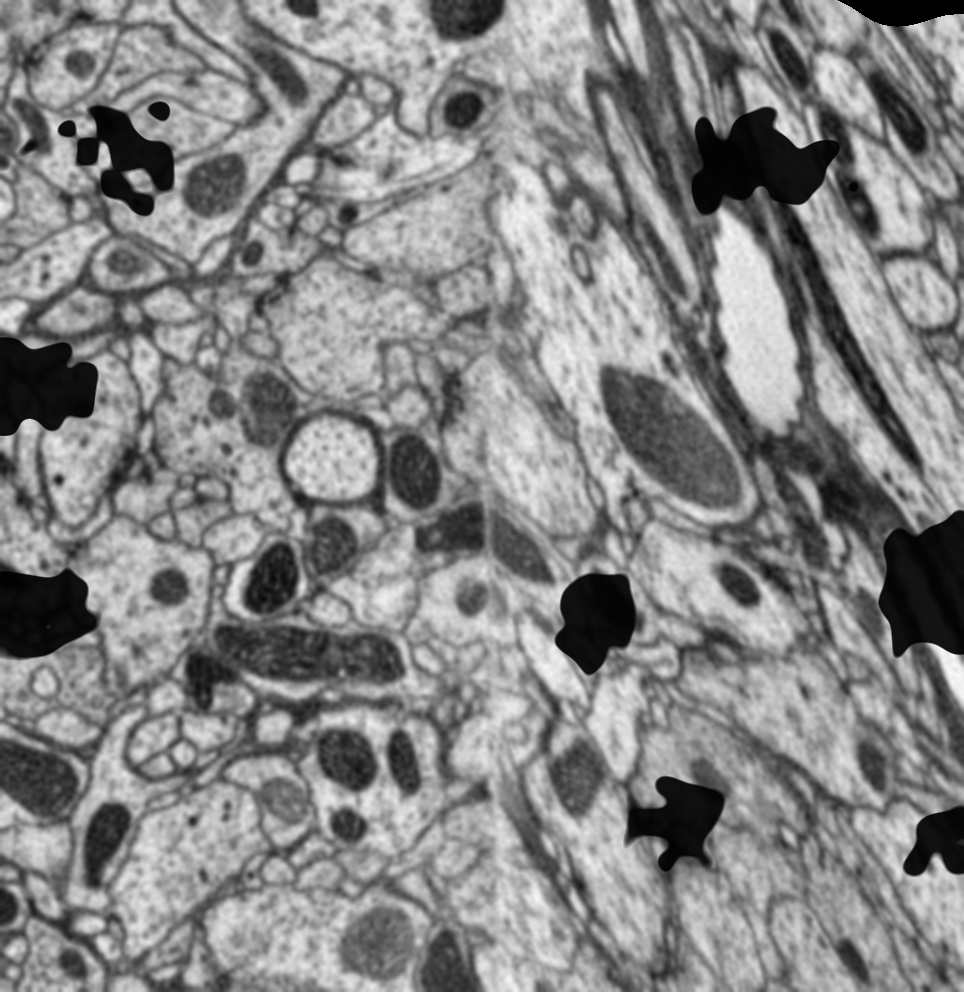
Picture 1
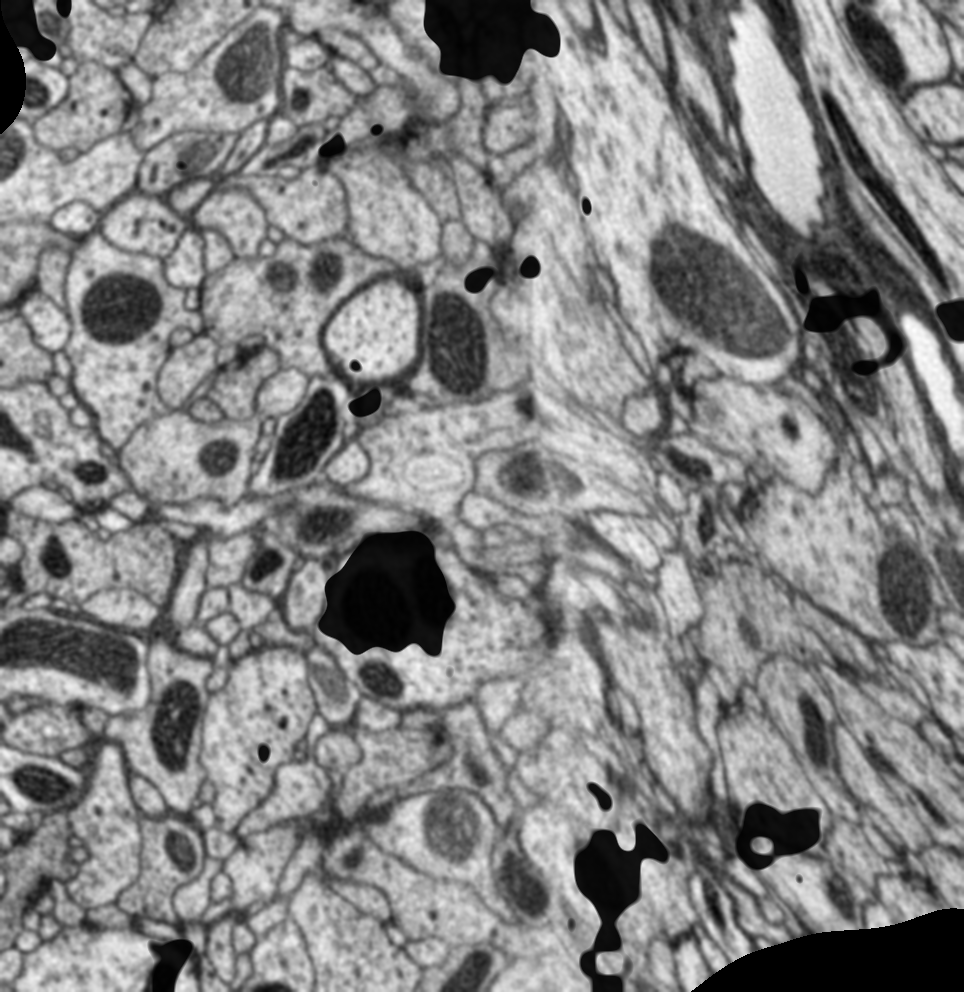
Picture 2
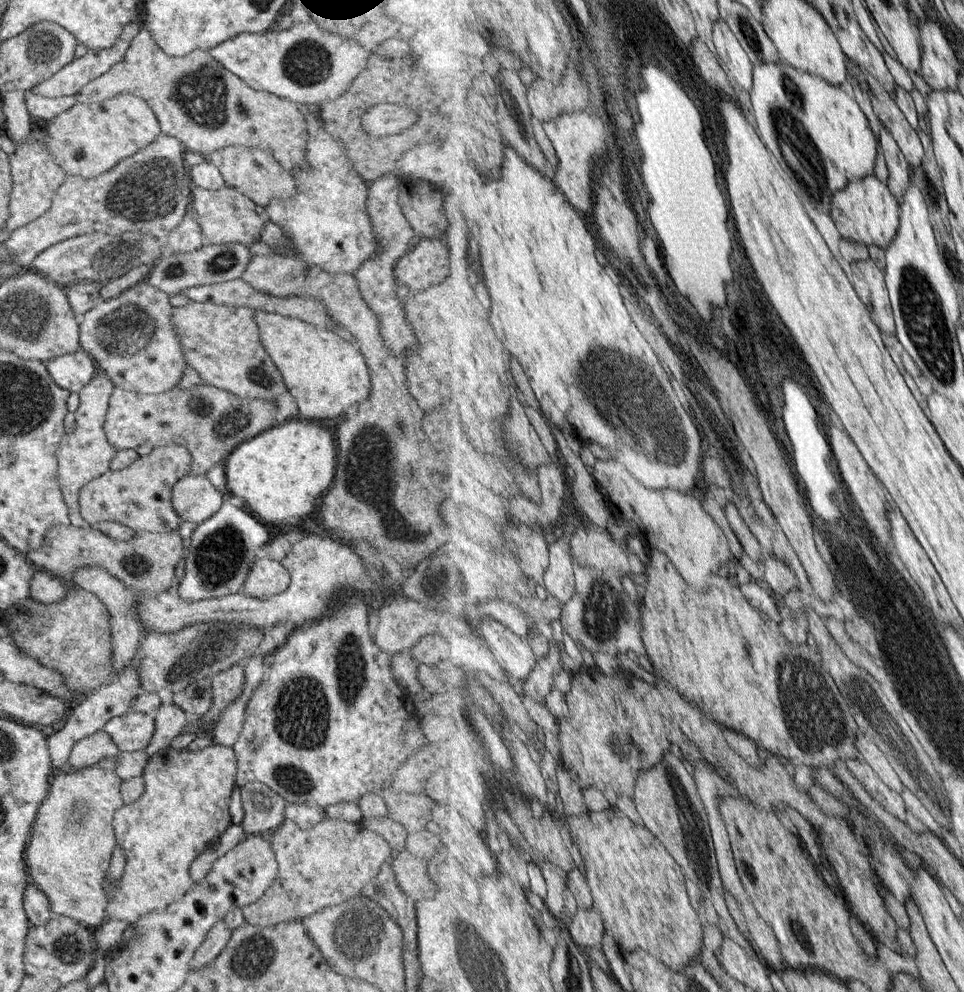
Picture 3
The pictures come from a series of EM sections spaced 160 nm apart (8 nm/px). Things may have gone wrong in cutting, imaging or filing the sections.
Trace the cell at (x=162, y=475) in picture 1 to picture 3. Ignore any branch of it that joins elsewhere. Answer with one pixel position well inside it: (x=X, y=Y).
(x=85, y=455)

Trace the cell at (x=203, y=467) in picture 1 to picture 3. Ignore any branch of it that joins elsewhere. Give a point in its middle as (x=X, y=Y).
(x=210, y=422)

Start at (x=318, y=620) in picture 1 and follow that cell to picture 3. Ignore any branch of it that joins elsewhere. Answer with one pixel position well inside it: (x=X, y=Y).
(x=267, y=579)

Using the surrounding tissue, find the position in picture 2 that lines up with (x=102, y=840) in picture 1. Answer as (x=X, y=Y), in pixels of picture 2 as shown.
(x=170, y=719)

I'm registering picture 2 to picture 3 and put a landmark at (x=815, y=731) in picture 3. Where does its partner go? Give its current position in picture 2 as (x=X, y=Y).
(x=907, y=605)

